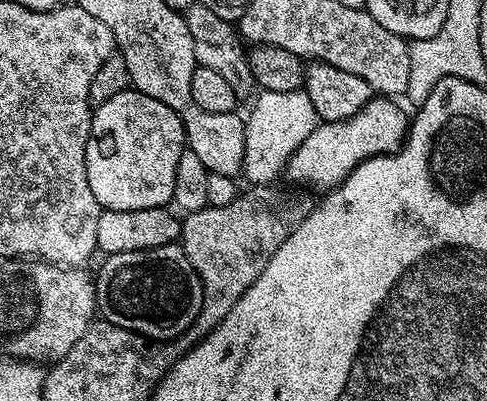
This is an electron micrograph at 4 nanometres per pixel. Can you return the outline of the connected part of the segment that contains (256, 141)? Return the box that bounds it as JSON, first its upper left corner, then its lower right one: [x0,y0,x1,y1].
[242,89,320,187]

